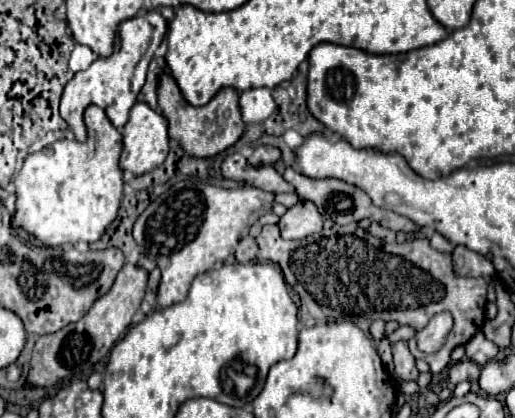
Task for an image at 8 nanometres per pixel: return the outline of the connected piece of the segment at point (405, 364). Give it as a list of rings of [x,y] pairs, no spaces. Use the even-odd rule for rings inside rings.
[[[395,342],[393,344],[393,362],[395,362],[395,370],[393,374],[399,380],[417,380],[419,370],[415,366],[415,358],[407,348],[407,342]]]

